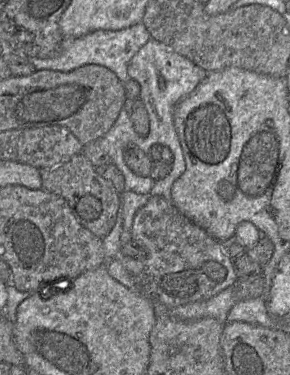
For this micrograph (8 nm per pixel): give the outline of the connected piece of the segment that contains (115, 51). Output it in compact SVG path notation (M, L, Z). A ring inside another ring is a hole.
M142 23L121 30L95 30L79 37L64 36L61 51L55 57L28 59L36 70L69 72L86 64L101 65L113 71L124 84L130 79L127 69L131 59L150 39L151 35Z

